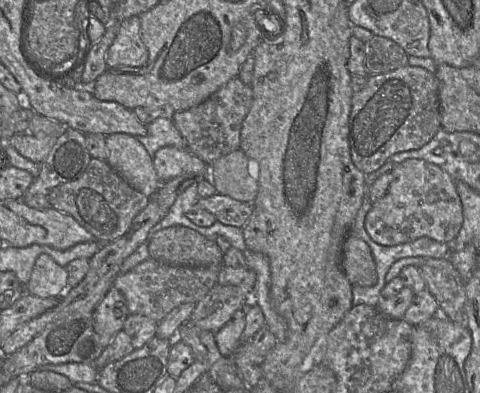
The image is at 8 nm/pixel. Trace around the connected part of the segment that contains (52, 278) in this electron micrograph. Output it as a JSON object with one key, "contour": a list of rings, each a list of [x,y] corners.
{"contour":[[[48,254],[39,255],[26,291],[40,298],[60,298],[67,289],[69,287],[66,268],[57,264]]]}

